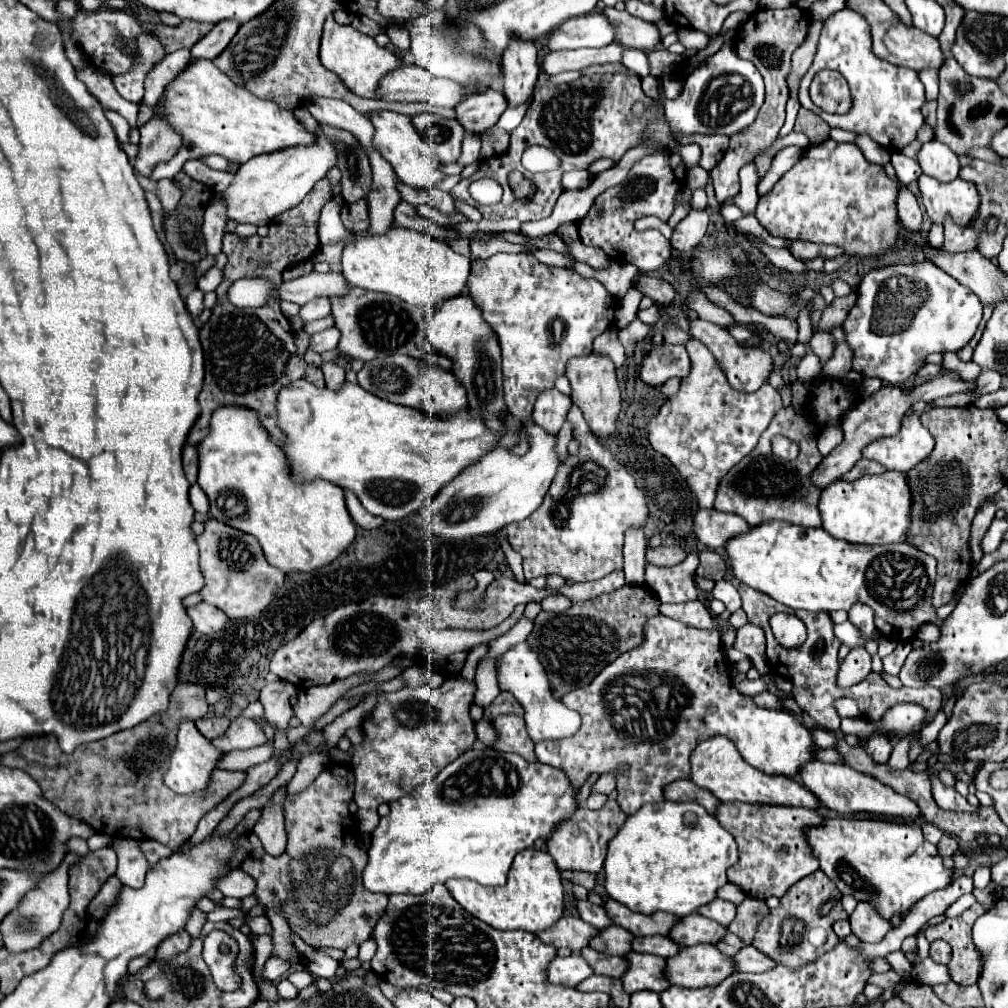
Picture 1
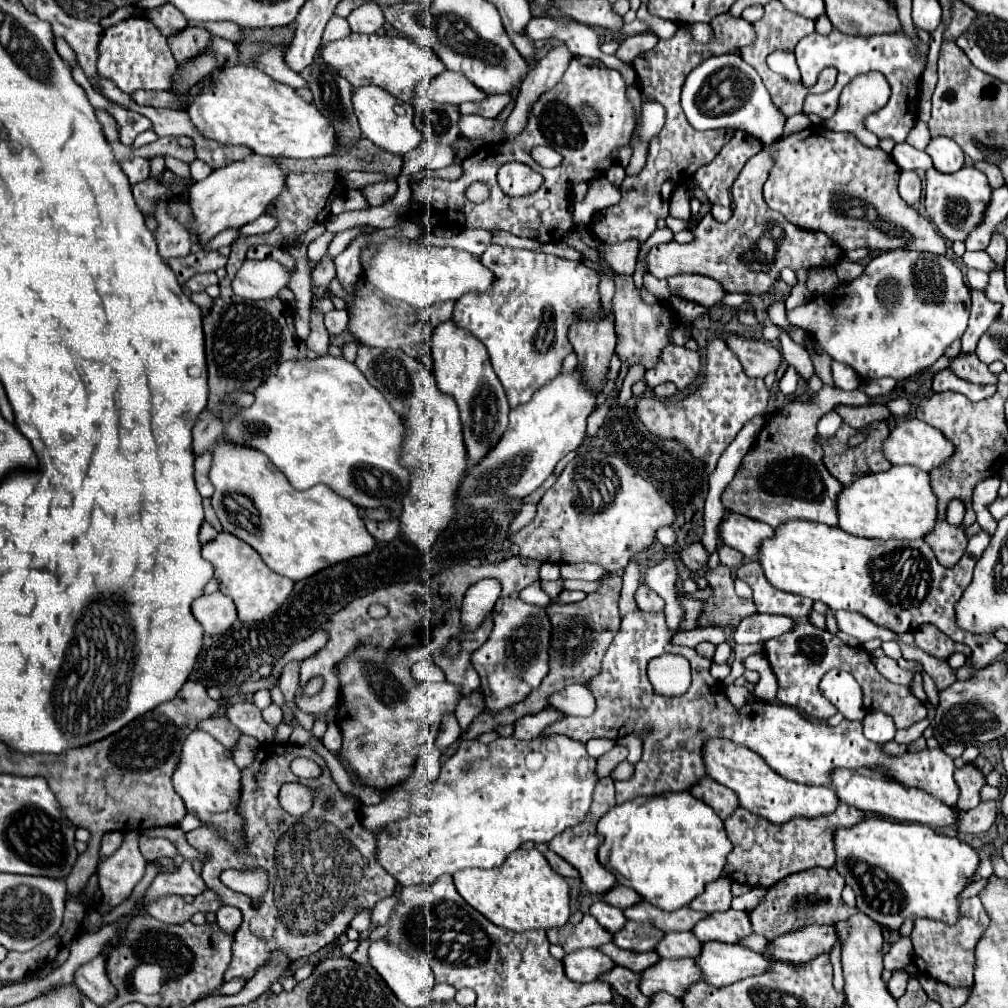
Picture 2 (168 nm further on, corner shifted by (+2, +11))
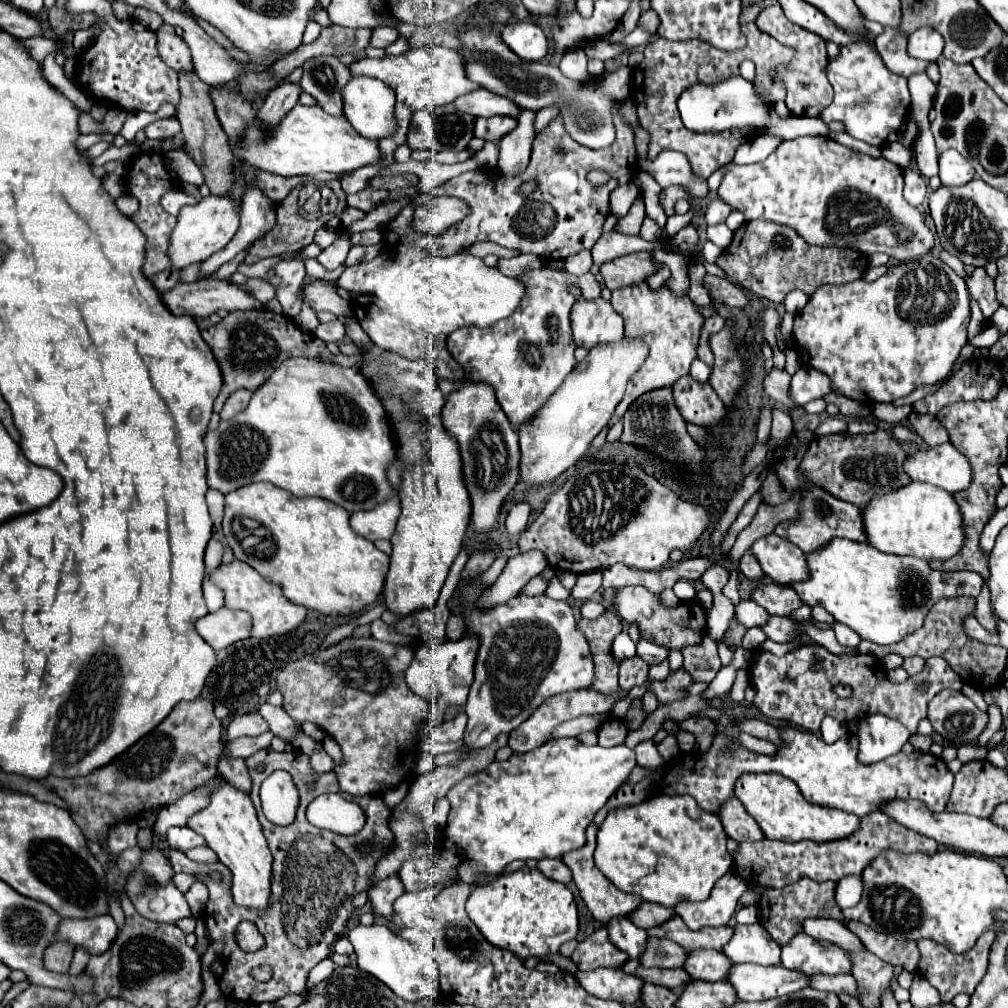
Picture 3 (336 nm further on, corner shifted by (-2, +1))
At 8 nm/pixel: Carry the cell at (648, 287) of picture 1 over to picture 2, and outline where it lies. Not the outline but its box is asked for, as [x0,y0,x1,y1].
[668,274,726,306]

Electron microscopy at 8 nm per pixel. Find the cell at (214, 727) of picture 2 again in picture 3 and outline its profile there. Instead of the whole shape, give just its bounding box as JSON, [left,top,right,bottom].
[218,754,250,792]

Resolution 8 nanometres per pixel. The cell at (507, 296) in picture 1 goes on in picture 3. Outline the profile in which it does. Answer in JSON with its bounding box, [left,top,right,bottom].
[446,268,600,426]

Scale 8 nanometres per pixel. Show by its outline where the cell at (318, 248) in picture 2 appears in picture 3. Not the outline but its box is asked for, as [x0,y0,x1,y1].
[304,278,352,316]

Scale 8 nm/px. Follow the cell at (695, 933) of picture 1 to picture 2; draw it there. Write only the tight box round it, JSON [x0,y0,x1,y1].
[692,908,752,944]

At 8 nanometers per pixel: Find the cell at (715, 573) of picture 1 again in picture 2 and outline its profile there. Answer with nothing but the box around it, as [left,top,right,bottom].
[718,546,744,568]

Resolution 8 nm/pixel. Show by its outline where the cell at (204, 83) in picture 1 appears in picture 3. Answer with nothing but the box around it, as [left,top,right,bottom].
[230,102,380,176]

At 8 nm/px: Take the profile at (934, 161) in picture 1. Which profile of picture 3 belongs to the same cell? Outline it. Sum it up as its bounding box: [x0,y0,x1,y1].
[940,150,972,186]

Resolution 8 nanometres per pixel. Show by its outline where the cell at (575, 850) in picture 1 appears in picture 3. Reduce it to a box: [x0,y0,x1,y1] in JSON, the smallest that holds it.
[562,822,642,924]

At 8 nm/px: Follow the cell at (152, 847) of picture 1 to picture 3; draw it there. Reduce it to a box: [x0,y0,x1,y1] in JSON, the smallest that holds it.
[168,748,394,1004]

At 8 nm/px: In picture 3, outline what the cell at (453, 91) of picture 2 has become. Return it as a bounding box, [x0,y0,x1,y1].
[452,88,520,118]

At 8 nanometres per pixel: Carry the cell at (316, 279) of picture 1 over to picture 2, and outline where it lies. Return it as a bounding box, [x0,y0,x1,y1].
[232,260,290,300]

